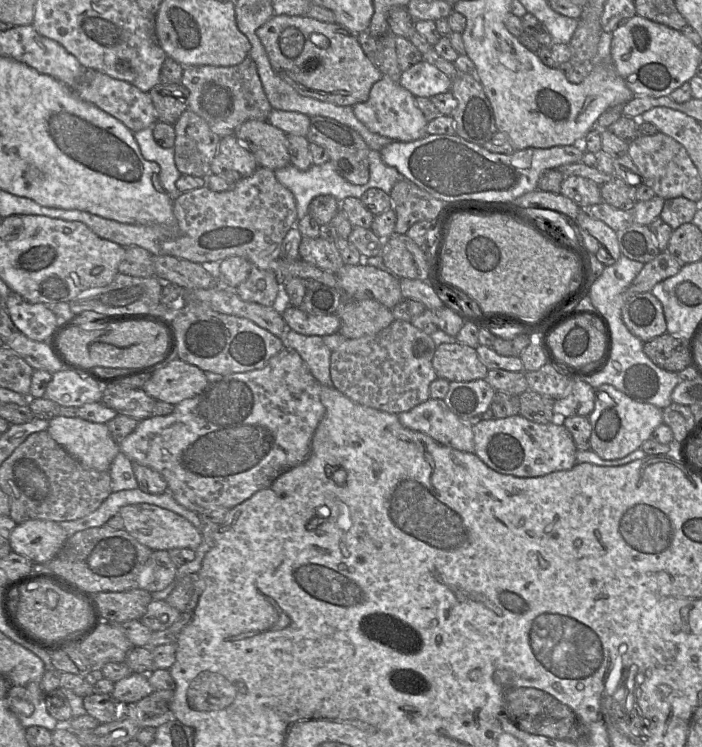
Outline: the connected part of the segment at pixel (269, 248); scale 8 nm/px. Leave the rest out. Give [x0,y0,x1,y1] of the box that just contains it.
[163,167,297,307]

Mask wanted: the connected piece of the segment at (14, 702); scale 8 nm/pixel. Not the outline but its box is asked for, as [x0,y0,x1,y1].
[8,682,58,731]

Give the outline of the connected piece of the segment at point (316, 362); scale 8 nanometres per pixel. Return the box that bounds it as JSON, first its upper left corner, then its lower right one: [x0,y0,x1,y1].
[285,324,333,386]

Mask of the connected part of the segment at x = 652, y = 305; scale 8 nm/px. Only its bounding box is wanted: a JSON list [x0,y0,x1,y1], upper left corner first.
[622,292,667,343]

